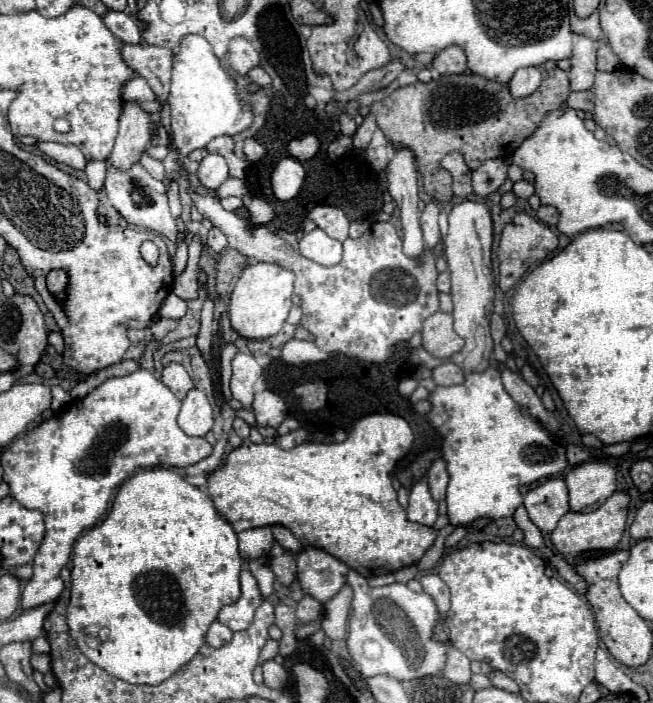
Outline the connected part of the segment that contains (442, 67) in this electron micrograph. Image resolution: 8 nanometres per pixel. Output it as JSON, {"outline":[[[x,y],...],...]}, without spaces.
{"outline":[[[446,47],[442,49],[434,61],[432,67],[440,73],[440,75],[454,75],[454,73],[464,73],[466,69],[466,55],[460,47]]]}

